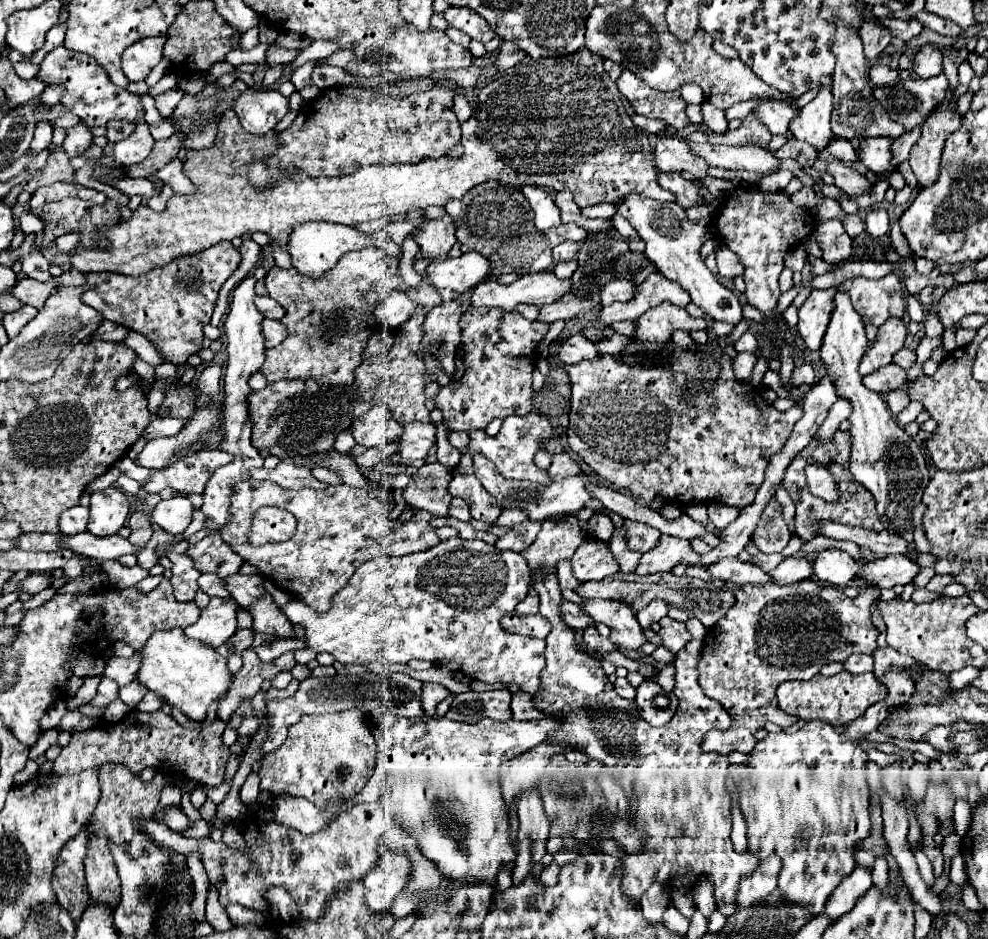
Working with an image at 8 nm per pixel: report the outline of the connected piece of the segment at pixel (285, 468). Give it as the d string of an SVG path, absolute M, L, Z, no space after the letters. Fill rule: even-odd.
M284 460L280 462L274 470L266 470L266 468L258 468L250 472L250 480L272 480L276 484L280 484L282 488L290 488L290 490L300 490L300 488L316 488L316 490L324 490L328 484L316 480L308 468L294 464L292 460Z

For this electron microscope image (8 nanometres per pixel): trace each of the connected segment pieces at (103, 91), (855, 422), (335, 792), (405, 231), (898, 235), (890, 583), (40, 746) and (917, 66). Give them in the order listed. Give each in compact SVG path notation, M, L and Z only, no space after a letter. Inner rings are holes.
M56 46L54 50L46 54L36 78L42 80L46 86L50 84L64 86L66 92L60 96L60 104L66 106L72 114L76 114L88 126L106 126L106 122L112 118L136 122L136 118L144 116L142 98L138 94L132 94L126 88L114 86L106 70L92 56L68 50L66 46Z
M838 292L836 308L832 312L818 354L826 368L826 374L836 386L836 394L852 404L852 414L848 418L850 434L852 434L850 472L854 480L858 480L862 486L866 486L872 492L876 500L878 518L884 524L884 528L906 538L906 542L910 542L912 548L914 546L912 532L918 526L922 526L922 516L926 510L926 506L922 504L922 494L930 480L928 466L918 444L898 426L892 412L888 412L886 402L876 392L866 390L866 386L862 386L862 374L858 372L858 364L866 348L868 348L868 340L864 334L862 318L852 308L848 294Z
M360 710L334 712L326 716L302 716L296 724L288 728L286 742L274 752L262 758L260 790L268 790L270 794L288 794L306 798L316 808L324 810L330 800L348 800L354 798L366 782L372 778L376 766L376 754L370 754L370 746L366 746L366 718Z
M414 218L414 220L406 220L406 222L386 224L384 230L388 232L388 236L390 236L398 246L402 246L404 238L406 238L414 228L418 228L418 224L422 224L422 222L424 222L424 218Z
M898 220L891 224L890 239L892 246L901 256L901 259L905 259L910 256L912 250L908 244L908 241L906 240L906 237L901 231Z
M894 554L880 558L876 562L868 562L864 568L864 582L876 584L880 588L894 588L896 584L912 582L922 568L912 564L912 560L904 554Z
M48 730L40 736L40 740L36 742L36 746L30 748L30 758L36 760L40 754L44 754L50 746L56 746L58 744L58 730Z
M926 44L920 48L920 52L916 52L914 56L914 74L916 78L932 78L938 76L942 72L942 52L936 50L934 46Z

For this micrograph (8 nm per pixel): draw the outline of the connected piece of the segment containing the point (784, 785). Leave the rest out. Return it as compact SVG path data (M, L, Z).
M890 668L884 676L880 676L878 680L888 688L886 700L870 706L866 714L856 718L846 728L844 734L836 734L826 722L814 720L806 722L794 734L790 732L768 734L754 746L752 754L748 754L752 774L736 784L740 794L740 808L748 824L748 850L756 854L760 860L768 858L770 854L778 854L782 858L778 886L788 902L796 902L798 906L804 906L814 914L820 914L832 890L842 882L846 874L854 870L856 842L870 836L870 812L868 812L870 792L864 774L866 752L858 748L860 746L858 738L862 738L866 732L876 730L882 718L886 718L888 708L908 702L908 698L916 692L916 682L912 674L914 670L908 668Z

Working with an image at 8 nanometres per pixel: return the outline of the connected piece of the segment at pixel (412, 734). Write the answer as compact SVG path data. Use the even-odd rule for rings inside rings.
M396 718L390 730L394 744L384 760L386 786L380 794L386 816L410 832L420 852L430 858L446 878L470 878L494 886L496 874L516 860L510 840L510 818L500 792L498 766L538 746L546 734L556 728L558 720L554 718L534 722L494 722L484 718L478 724L452 722L448 718Z

